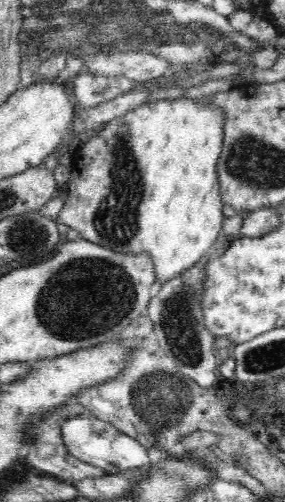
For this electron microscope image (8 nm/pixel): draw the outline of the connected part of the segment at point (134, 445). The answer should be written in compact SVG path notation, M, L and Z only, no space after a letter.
M89 414L71 416L61 426L62 440L68 453L88 465L94 465L110 475L123 473L149 464L147 447L136 439L118 431L112 423L101 421Z

